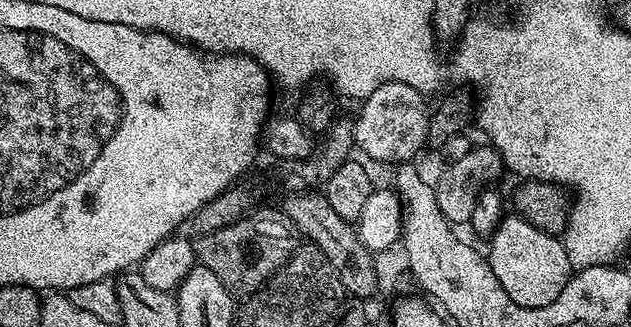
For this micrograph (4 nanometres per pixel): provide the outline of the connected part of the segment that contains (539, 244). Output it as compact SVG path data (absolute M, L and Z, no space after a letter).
M515 214L505 215L490 237L492 245L486 248L488 265L494 270L506 294L523 308L550 306L568 286L568 277L574 269L568 261L568 251L557 237L546 234Z

